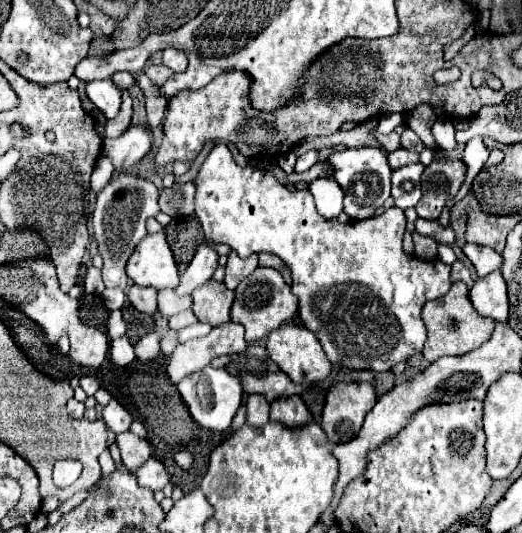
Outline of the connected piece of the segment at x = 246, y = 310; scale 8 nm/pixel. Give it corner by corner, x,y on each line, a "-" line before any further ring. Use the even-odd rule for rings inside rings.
257,267
249,277
245,277
235,289
235,301
231,307
231,321
245,327
245,339
249,343
263,341
267,333
281,327
297,311
297,297
291,293
291,287
283,281
281,273
267,267

